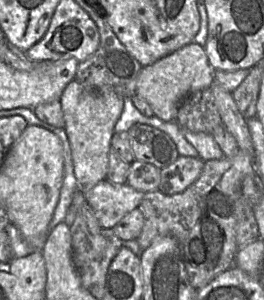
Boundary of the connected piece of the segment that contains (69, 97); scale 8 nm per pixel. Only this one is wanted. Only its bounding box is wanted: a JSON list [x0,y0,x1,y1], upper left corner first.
[60,79,124,189]

